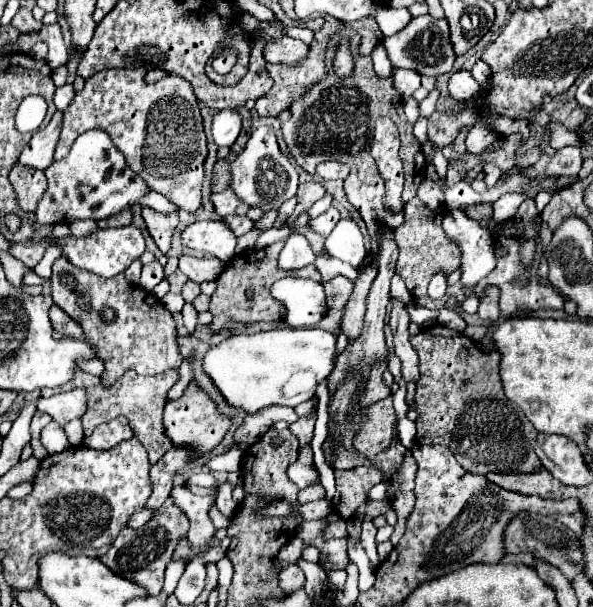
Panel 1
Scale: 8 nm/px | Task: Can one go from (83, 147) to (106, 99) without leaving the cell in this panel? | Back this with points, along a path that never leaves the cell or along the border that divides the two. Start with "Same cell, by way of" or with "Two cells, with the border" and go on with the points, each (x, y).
Two cells, with the border (54, 160), (60, 161), (64, 159), (69, 154), (77, 137), (89, 129), (105, 130), (113, 140), (114, 146), (117, 146), (117, 149), (124, 155)

